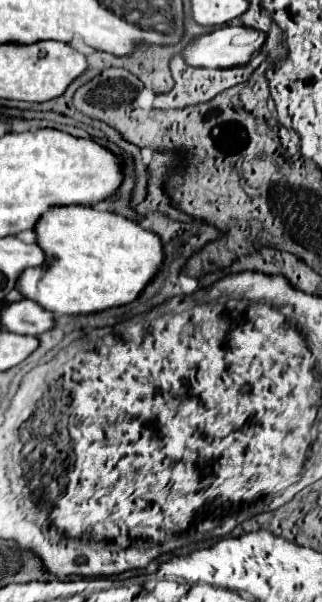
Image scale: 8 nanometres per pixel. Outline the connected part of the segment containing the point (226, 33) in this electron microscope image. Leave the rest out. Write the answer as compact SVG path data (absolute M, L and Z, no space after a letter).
M222 26L210 34L198 36L182 52L188 64L202 68L246 66L264 46L266 34L246 26Z

